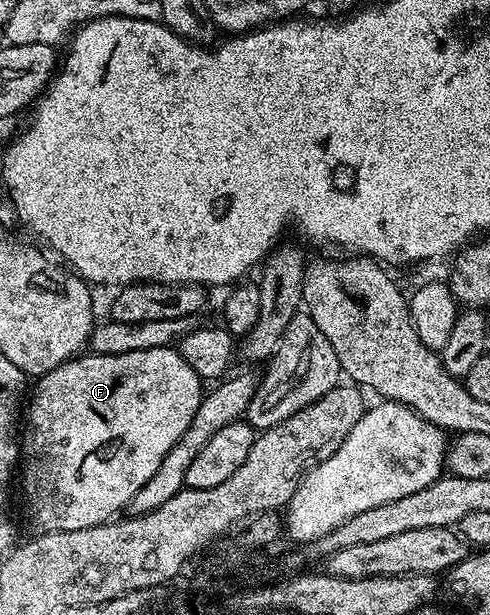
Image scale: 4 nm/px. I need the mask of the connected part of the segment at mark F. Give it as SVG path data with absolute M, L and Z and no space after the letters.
M156 347L146 351L135 353L119 353L118 355L95 355L92 353L82 354L75 359L68 359L63 365L51 369L47 374L36 380L37 388L33 391L33 400L27 403L27 419L29 415L29 432L24 432L23 446L19 451L19 479L25 486L25 499L29 502L29 515L38 532L71 531L91 529L110 522L118 513L128 508L135 493L147 485L147 481L163 465L163 459L167 456L173 446L179 441L195 417L203 398L203 380L195 373L182 357L180 350L173 347Z

